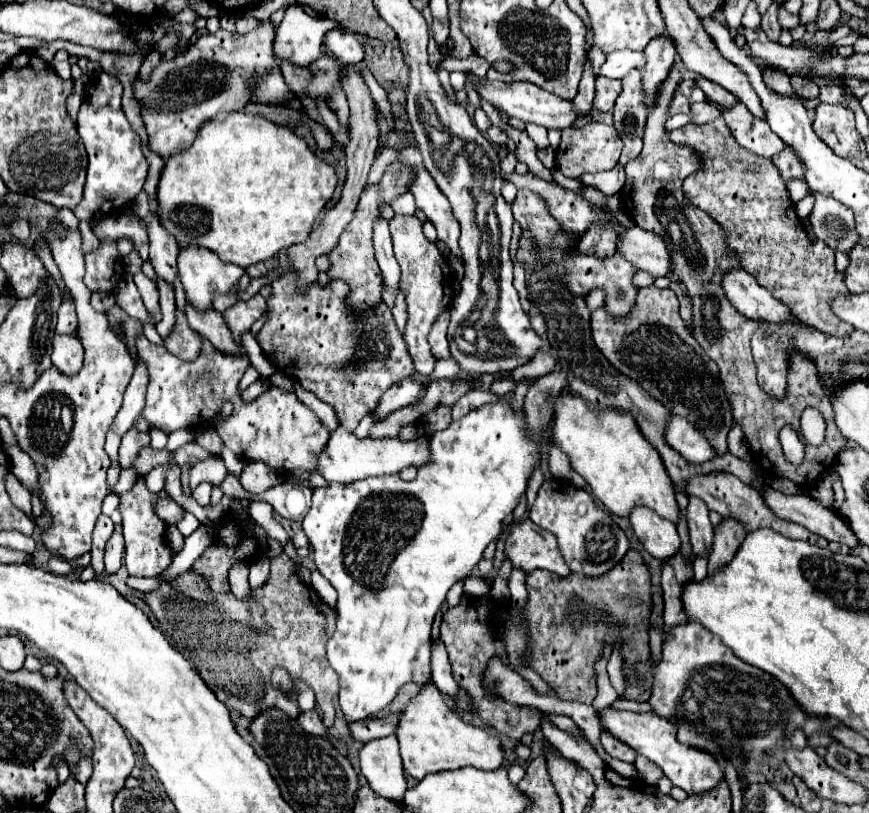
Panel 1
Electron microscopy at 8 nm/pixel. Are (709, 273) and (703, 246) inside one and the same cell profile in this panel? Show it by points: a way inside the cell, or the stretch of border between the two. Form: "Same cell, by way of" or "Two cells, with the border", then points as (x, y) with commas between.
Same cell, by way of (712, 267)

